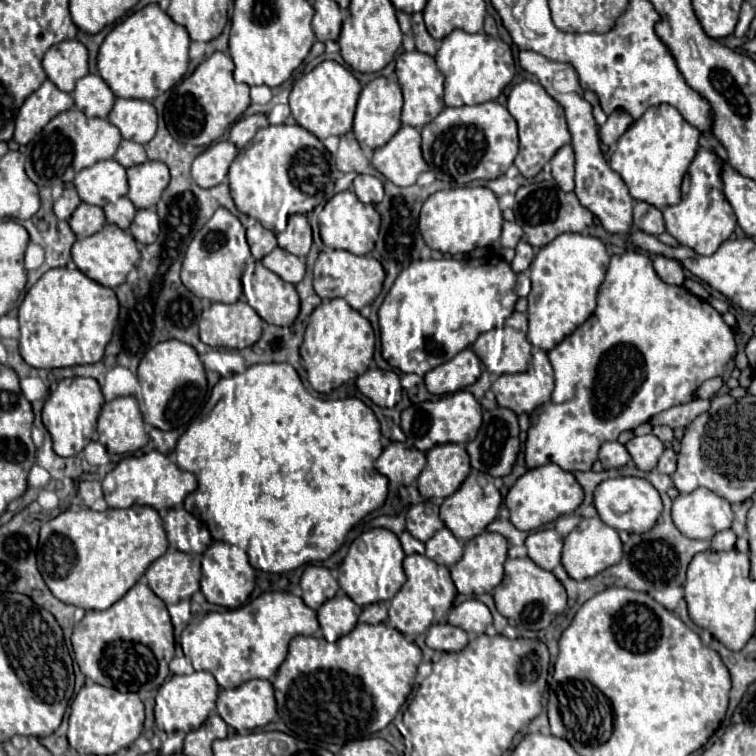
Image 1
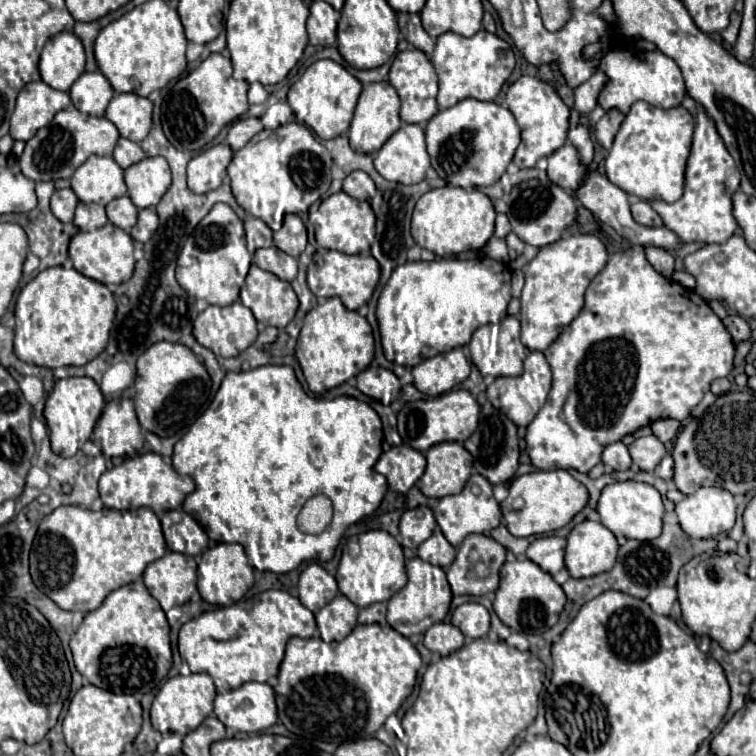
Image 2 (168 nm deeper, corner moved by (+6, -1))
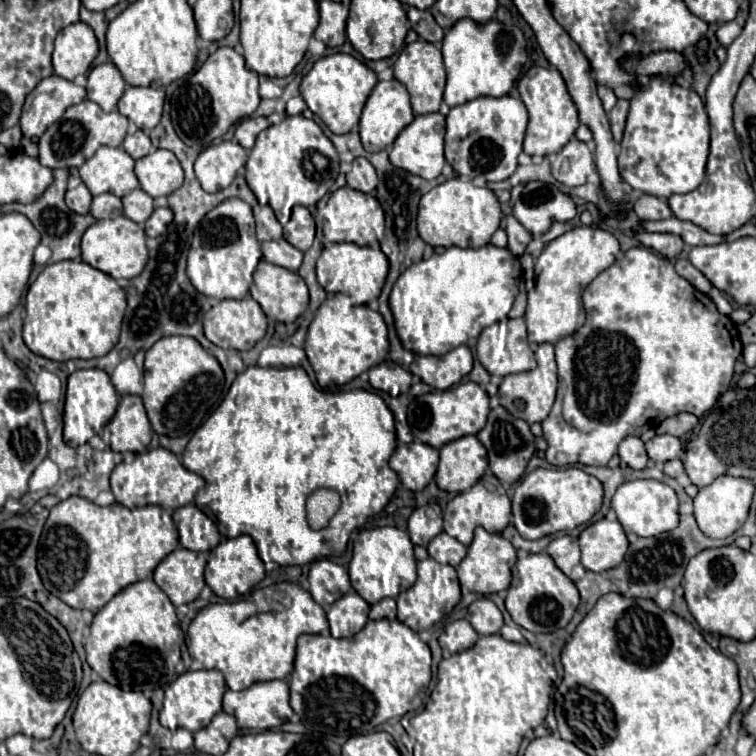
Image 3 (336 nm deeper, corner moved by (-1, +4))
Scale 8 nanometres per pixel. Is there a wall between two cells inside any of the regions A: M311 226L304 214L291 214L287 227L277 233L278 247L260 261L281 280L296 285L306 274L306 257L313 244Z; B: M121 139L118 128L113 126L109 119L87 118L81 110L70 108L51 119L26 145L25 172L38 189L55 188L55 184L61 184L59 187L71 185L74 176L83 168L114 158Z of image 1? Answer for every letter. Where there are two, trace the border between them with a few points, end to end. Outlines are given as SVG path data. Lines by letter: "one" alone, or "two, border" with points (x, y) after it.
A: two, border (278, 247), (282, 247), (295, 255), (305, 257)
B: one

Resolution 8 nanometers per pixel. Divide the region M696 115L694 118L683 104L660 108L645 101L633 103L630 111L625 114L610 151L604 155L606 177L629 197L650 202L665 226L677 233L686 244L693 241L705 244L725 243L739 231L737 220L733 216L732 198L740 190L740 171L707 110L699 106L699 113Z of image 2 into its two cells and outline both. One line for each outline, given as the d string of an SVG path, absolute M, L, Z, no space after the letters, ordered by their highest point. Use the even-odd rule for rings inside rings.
M637 101L625 114L612 147L605 153L606 177L638 200L673 203L683 196L687 160L692 146L696 118L683 104L660 108Z
M699 106L699 113L696 115L683 196L673 203L650 201L650 204L665 226L677 233L686 244L693 241L705 244L725 243L739 231L737 220L733 216L732 198L736 191L740 190L740 171L737 170L733 156L727 151L707 110Z

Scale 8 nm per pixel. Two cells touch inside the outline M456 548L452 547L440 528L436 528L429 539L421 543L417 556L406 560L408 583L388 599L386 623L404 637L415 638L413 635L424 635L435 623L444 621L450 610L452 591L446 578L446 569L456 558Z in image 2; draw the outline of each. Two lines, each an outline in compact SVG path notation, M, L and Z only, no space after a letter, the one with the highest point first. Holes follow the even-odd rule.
M436 528L429 539L421 543L417 552L417 556L431 565L441 567L446 570L453 563L456 558L456 548L452 547L440 528Z
M419 556L406 560L408 583L388 599L386 623L404 637L415 638L413 635L424 635L435 623L444 621L450 610L452 591L446 578L446 570L423 561Z

